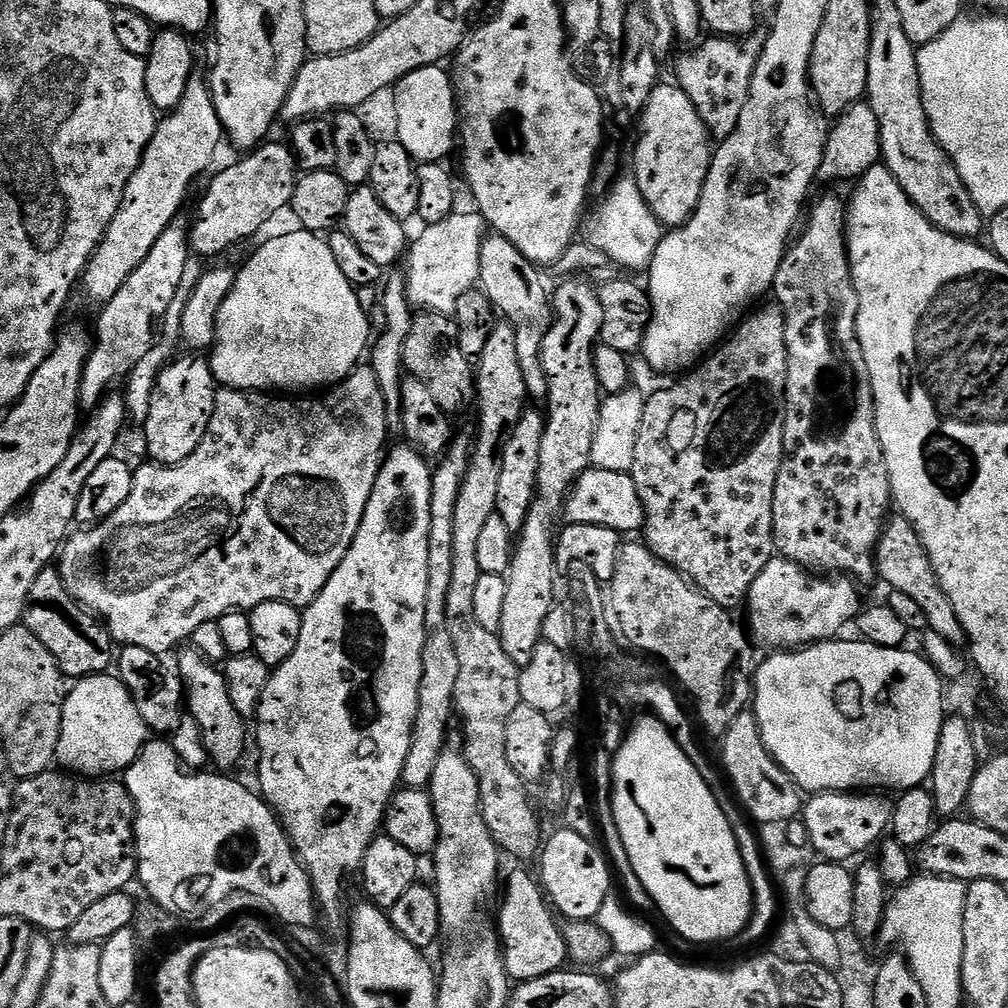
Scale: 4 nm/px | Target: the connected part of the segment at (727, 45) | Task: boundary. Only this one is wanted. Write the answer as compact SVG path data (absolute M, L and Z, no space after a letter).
M713 35L712 40L701 39L693 52L684 52L676 60L675 83L694 102L702 122L717 141L727 138L738 126L742 106L750 94L750 82L758 66L764 41L759 35L743 38Z

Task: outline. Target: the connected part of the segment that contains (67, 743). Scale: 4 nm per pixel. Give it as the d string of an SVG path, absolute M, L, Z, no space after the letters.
M112 674L85 676L73 684L64 698L56 764L85 778L112 778L123 773L150 739L148 724L142 720L134 698Z

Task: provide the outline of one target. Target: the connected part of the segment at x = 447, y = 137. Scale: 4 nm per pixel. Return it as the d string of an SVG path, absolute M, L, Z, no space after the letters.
M441 65L412 71L395 87L400 144L419 163L439 163L447 159L458 134L458 105L451 73Z

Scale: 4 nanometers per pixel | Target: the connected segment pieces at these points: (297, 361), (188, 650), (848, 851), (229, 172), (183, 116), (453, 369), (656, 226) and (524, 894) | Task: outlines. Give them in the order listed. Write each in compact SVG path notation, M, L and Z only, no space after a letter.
M295 231L266 241L244 265L239 265L234 286L226 302L222 302L222 310L218 310L216 342L210 352L217 385L241 392L275 390L280 394L304 394L340 383L358 367L363 356L365 359L374 328L368 325L368 316L356 297L357 289L334 262L323 235Z
M188 646L184 650L174 663L174 668L183 681L187 715L192 716L202 730L202 742L208 751L209 761L217 769L232 770L228 768L234 767L243 758L248 744L250 748L249 725L234 708L225 673L195 648Z
M818 792L807 797L806 803L802 809L802 819L806 824L806 828L809 831L809 842L813 849L817 848L821 852L823 859L828 862L848 862L851 856L856 856L859 852L864 852L868 847L875 845L877 841L881 839L889 831L892 823L892 805L891 799L887 800L887 795L884 794L853 794L851 792Z
M265 142L253 148L241 160L224 168L208 184L200 205L196 208L196 221L190 224L188 242L193 253L216 256L235 244L260 232L280 211L292 203L298 179L296 154L287 143Z
M193 74L186 94L182 94L182 102L157 123L154 138L150 138L142 162L138 162L138 170L134 170L103 240L84 268L82 288L84 284L84 292L90 299L103 302L118 294L122 282L126 282L146 254L150 254L150 246L154 246L179 217L176 215L192 183L211 166L220 140L224 139L224 127L218 118L218 110L214 110L209 81L205 77L203 80L200 74Z
M424 310L413 315L410 338L406 338L404 347L407 375L418 378L419 382L430 390L438 406L449 414L464 412L468 407L473 407L476 398L474 364L466 354L462 354L459 333L456 321L451 315Z
M621 175L612 187L603 193L601 200L604 201L597 206L596 213L592 217L589 215L586 220L589 236L587 239L591 245L608 254L613 265L621 264L632 272L641 271L640 273L651 268L654 254L666 232L660 219L650 210L646 198L642 198L642 190L638 190L635 175Z
M512 872L508 876L508 885L503 885L502 896L504 901L500 904L498 912L498 931L500 943L504 954L504 968L513 981L519 982L530 978L542 978L542 974L561 971L568 960L568 947L564 941L561 925L556 925L557 917L546 899L546 893L537 877L528 872Z

